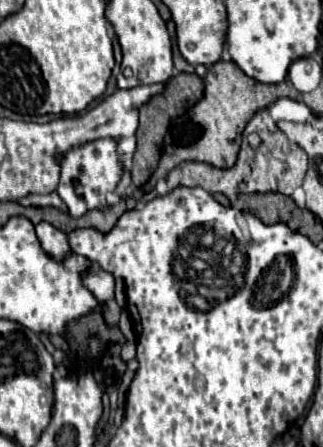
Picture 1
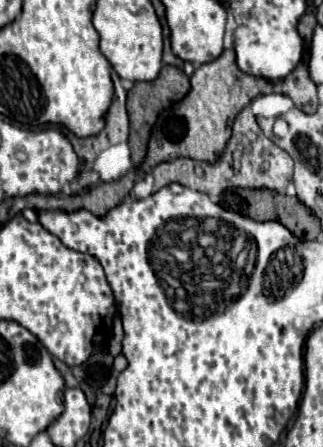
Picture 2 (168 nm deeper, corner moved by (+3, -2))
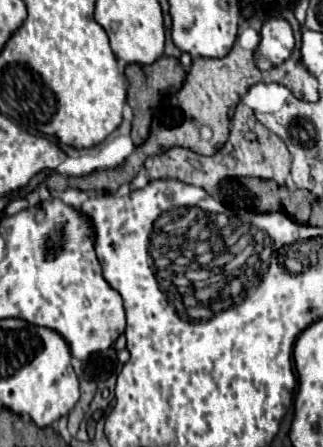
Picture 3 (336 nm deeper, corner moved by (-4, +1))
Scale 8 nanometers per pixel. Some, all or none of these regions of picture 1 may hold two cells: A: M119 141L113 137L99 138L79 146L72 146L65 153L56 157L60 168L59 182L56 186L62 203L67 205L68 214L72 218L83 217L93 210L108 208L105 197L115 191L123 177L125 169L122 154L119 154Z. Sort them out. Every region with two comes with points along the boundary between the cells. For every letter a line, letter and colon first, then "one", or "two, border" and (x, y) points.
A: one

